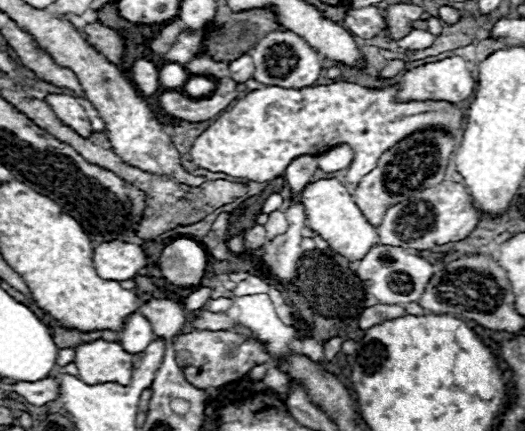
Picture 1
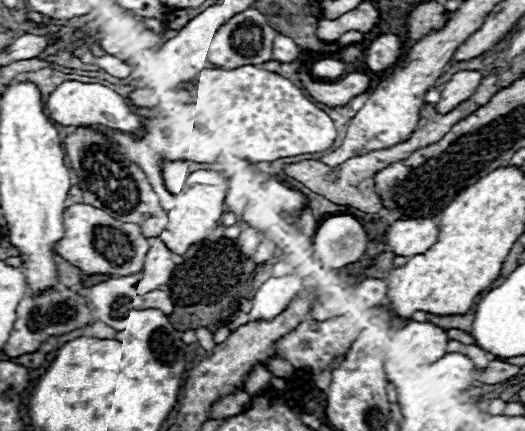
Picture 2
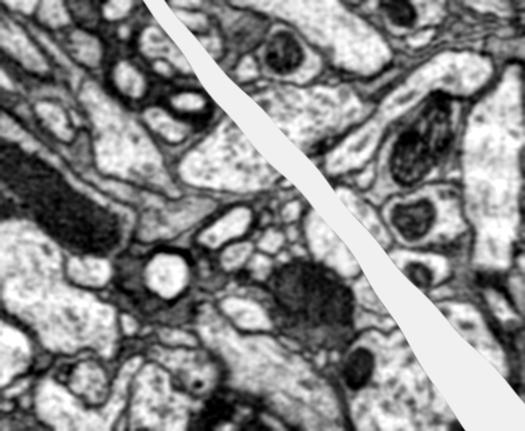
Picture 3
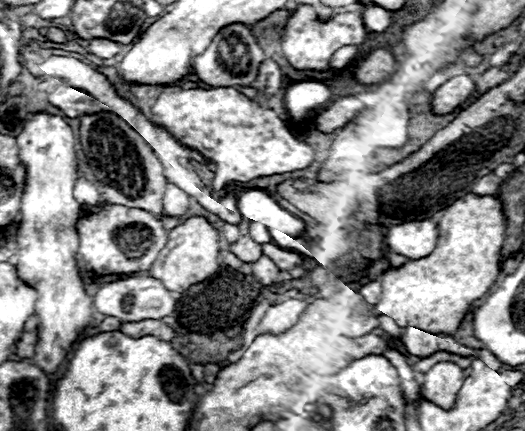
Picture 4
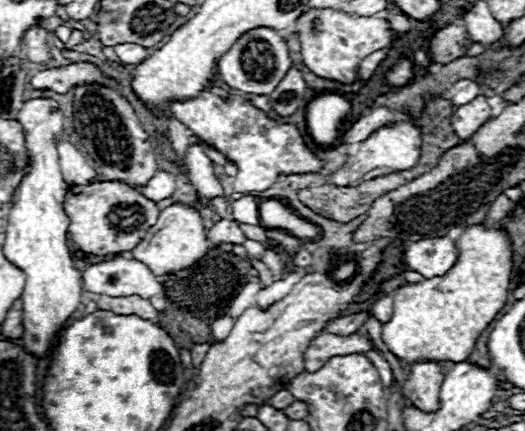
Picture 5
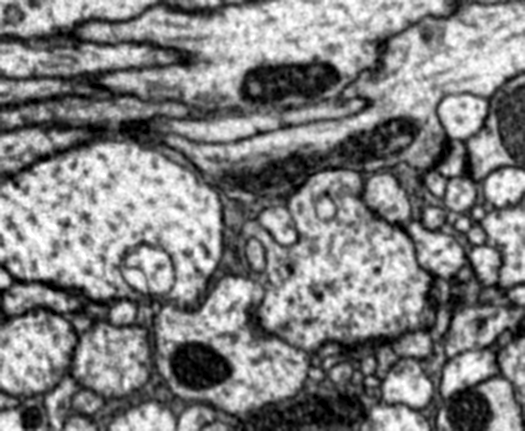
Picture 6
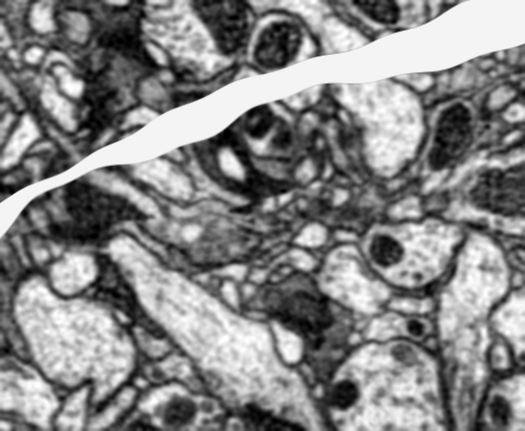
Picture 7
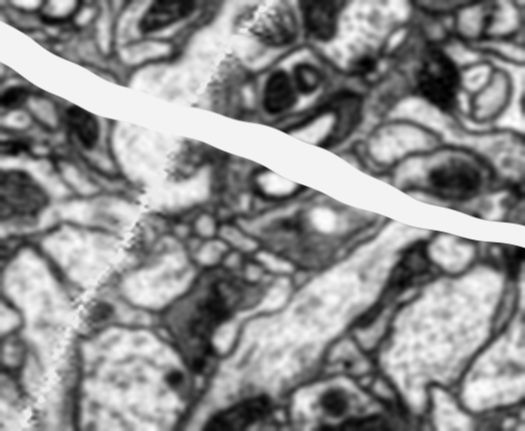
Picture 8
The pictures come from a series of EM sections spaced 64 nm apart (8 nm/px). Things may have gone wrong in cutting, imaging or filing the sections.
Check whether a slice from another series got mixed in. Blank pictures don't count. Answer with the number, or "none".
6

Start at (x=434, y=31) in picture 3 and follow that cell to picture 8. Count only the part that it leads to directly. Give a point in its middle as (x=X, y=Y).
(x=135, y=54)

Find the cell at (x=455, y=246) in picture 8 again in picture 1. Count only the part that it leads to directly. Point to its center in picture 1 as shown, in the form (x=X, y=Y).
(x=119, y=261)

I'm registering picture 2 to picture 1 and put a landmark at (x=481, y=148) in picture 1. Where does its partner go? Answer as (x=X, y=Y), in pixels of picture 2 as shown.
(x=43, y=171)

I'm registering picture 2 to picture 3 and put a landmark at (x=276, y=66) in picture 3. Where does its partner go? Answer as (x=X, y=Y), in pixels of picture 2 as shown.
(x=257, y=50)

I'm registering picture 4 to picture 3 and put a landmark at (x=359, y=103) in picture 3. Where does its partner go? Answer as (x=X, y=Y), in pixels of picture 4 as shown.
(x=155, y=105)

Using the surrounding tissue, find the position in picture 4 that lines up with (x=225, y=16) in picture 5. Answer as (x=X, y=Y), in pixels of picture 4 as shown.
(x=202, y=12)

